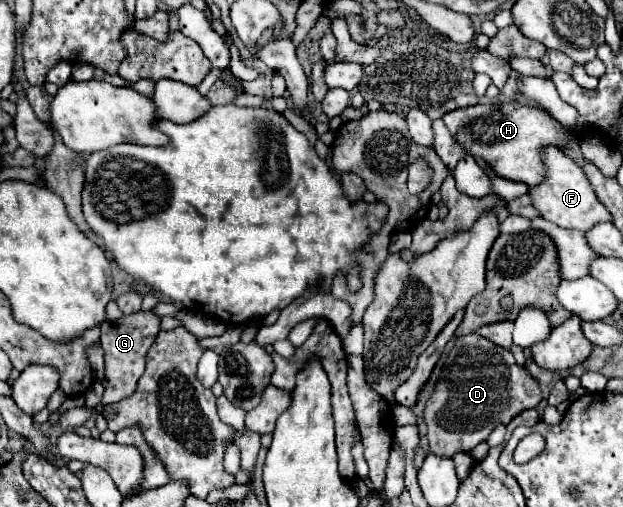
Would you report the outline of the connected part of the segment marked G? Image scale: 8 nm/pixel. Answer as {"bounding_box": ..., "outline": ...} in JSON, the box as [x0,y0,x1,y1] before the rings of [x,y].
{"bounding_box":[100,311,160,405],"outline":[[[138,311],[126,317],[120,317],[116,321],[106,321],[100,325],[102,335],[100,335],[100,345],[104,349],[104,359],[106,359],[106,391],[102,397],[102,405],[108,403],[116,403],[128,395],[132,395],[132,391],[136,389],[136,383],[140,379],[140,375],[144,373],[144,357],[148,347],[154,343],[158,331],[160,331],[160,319],[148,311]]]}

